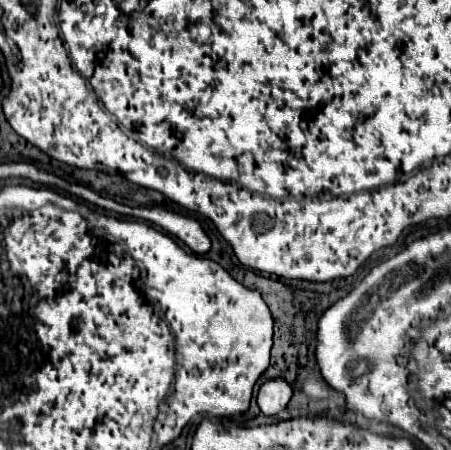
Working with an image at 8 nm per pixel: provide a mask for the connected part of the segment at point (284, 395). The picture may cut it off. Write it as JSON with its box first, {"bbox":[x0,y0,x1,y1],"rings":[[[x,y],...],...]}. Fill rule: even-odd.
{"bbox":[257,379,291,415],"rings":[[[269,379],[259,387],[259,395],[257,395],[257,403],[263,415],[277,415],[281,409],[285,409],[285,405],[291,399],[291,385],[281,379]]]}

